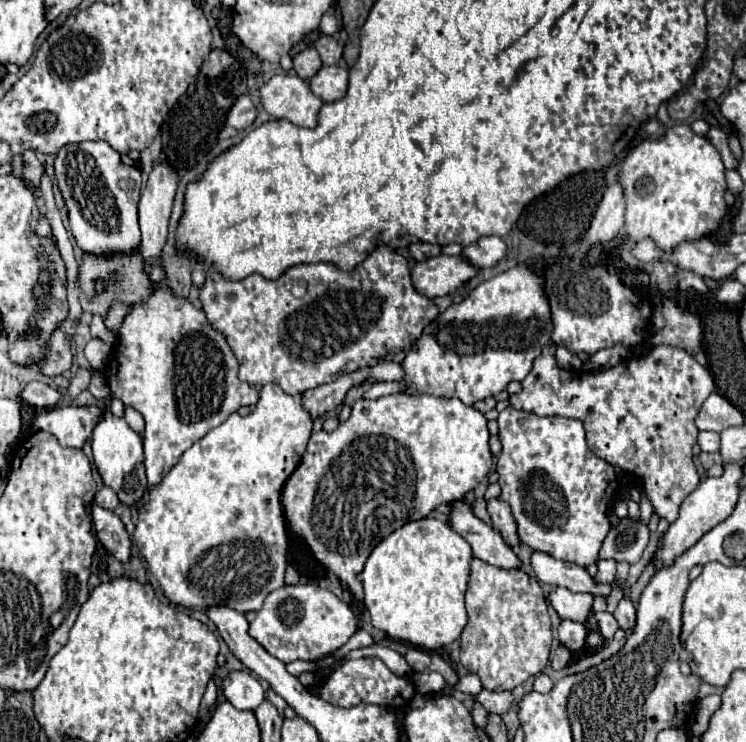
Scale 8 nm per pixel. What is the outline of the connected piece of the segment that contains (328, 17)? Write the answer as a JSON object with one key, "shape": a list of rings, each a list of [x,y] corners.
{"shape":[[[325,14],[325,16],[323,16],[323,20],[321,20],[321,32],[331,36],[331,34],[335,34],[335,32],[337,32],[337,28],[339,28],[339,22],[337,22],[335,14]]]}

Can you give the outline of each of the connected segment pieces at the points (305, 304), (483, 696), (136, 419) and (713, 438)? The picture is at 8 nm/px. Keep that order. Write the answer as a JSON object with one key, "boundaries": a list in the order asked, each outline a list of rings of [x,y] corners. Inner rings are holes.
{"boundaries":[[[[377,246],[355,270],[343,272],[331,262],[299,264],[289,268],[279,280],[271,282],[263,276],[247,276],[243,280],[225,280],[215,268],[207,268],[205,286],[199,292],[209,324],[219,330],[233,354],[239,360],[239,378],[255,390],[273,382],[281,386],[285,394],[301,394],[319,384],[333,382],[339,374],[353,372],[361,366],[375,364],[381,356],[407,350],[417,340],[427,324],[431,324],[439,310],[427,298],[421,296],[409,276],[409,262],[387,246]],[[295,280],[305,280],[307,294],[295,298],[291,286]]],[[[481,690],[479,696],[476,696],[487,712],[493,714],[503,714],[509,710],[509,706],[513,704],[513,696],[511,692],[491,692],[491,690]]],[[[127,408],[127,410],[125,410],[125,420],[127,420],[127,424],[131,426],[131,430],[135,430],[137,434],[143,432],[143,416],[141,416],[139,412],[135,412],[133,408]]],[[[701,430],[697,444],[701,446],[703,452],[717,452],[719,450],[719,434],[717,432],[709,432],[709,430]]]]}

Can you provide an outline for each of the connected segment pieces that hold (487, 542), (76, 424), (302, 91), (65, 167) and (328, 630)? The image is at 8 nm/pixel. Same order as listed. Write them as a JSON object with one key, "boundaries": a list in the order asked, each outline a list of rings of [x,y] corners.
{"boundaries":[[[[453,500],[449,502],[449,508],[449,524],[471,544],[473,556],[499,568],[519,568],[517,554],[503,542],[499,532],[473,514],[469,500]]],[[[55,406],[37,416],[35,428],[51,432],[63,448],[83,448],[97,422],[103,420],[103,406]]],[[[275,74],[259,88],[263,108],[273,118],[285,118],[295,126],[313,128],[323,100],[317,98],[305,80],[289,74]]],[[[103,140],[67,144],[55,154],[55,182],[69,212],[71,232],[81,250],[91,254],[131,252],[141,244],[137,204],[141,172],[121,162],[121,156]]],[[[295,584],[295,586],[283,586],[275,592],[271,592],[265,602],[263,608],[257,612],[255,620],[249,624],[249,634],[275,658],[287,662],[293,660],[315,660],[321,658],[337,648],[341,648],[357,630],[357,616],[353,614],[353,610],[349,608],[347,602],[339,600],[333,592],[329,590],[321,590],[315,584]]]]}

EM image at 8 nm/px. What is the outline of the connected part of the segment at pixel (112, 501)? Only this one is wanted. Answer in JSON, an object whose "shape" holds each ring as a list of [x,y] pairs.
{"shape":[[[101,488],[99,492],[97,492],[97,496],[95,496],[95,502],[99,502],[99,506],[103,506],[105,510],[113,510],[117,504],[119,504],[119,498],[117,498],[117,494],[111,490],[111,488]]]}

